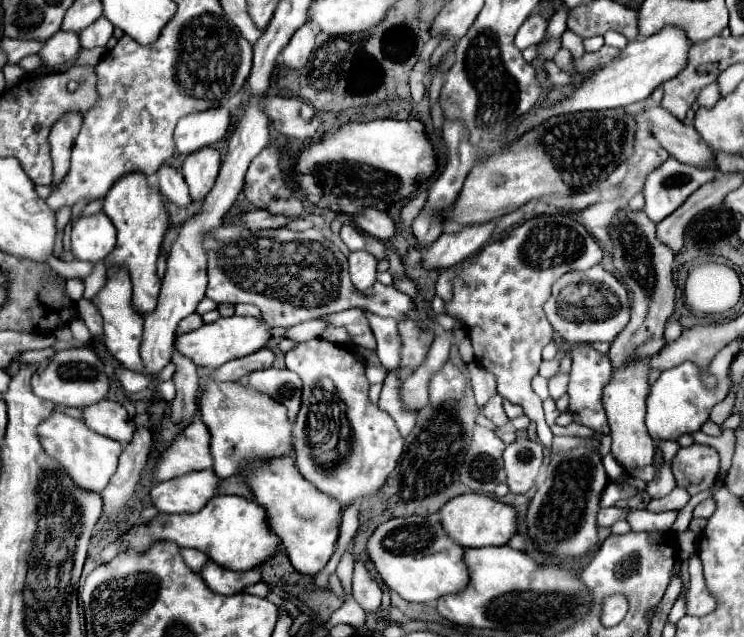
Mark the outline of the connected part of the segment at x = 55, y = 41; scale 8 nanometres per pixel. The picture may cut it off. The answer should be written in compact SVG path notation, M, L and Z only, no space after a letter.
M59 30L59 34L55 34L55 38L49 38L45 42L45 46L39 54L41 54L45 66L55 66L55 64L61 64L61 62L67 62L69 58L73 58L79 52L79 48L81 48L79 34Z

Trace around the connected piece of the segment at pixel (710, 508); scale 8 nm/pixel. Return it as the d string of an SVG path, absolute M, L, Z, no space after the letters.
M707 498L705 502L701 502L701 504L697 504L697 506L695 506L693 516L699 516L699 518L709 518L713 512L715 512L715 500L713 500L713 498Z

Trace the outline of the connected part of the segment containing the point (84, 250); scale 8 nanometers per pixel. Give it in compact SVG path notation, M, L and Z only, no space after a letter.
M105 212L83 216L71 226L71 250L77 260L101 262L115 246L115 226Z

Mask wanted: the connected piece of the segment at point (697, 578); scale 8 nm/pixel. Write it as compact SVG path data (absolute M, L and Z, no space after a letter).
M693 556L689 560L689 604L687 604L687 614L689 616L705 616L711 610L715 610L715 598L713 594L707 590L705 580L703 580L703 570L701 570L701 560L697 556Z

